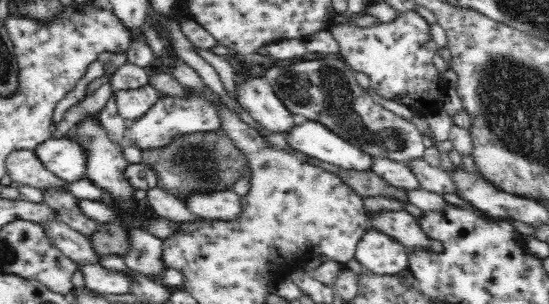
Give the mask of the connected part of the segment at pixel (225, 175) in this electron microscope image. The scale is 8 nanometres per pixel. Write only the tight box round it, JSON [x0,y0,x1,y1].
[142,130,247,198]

